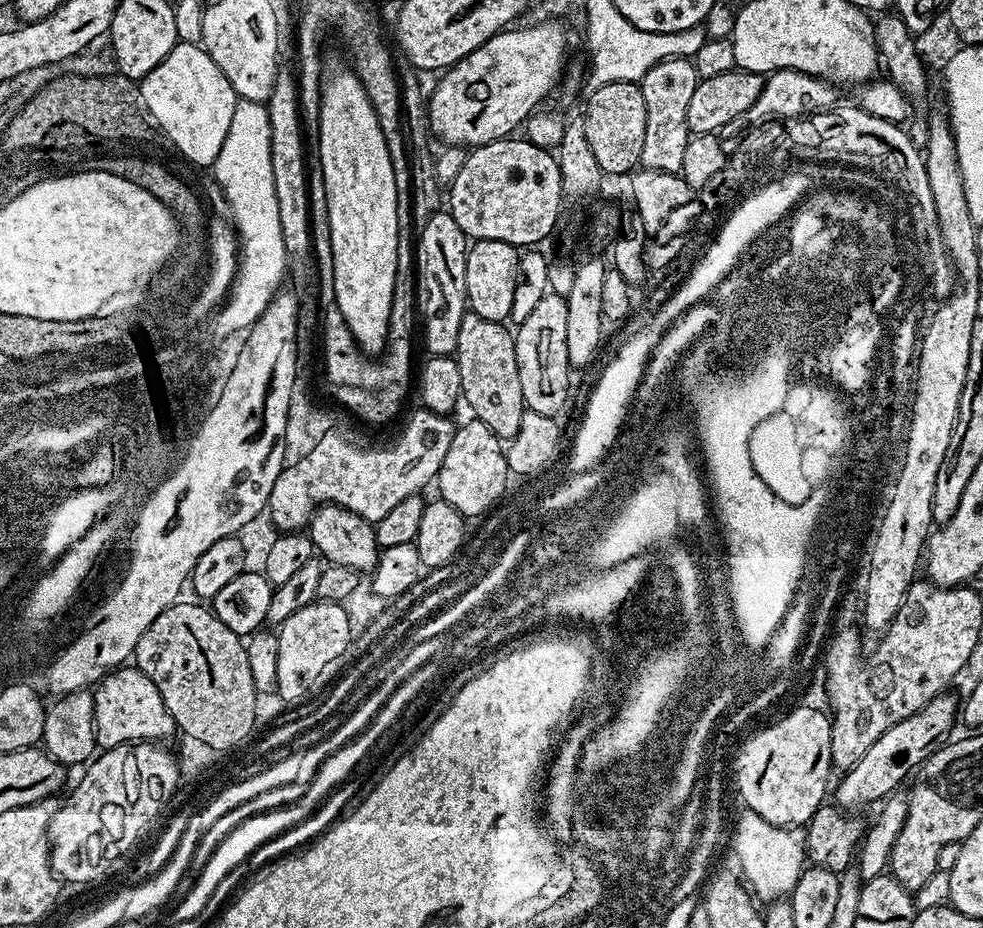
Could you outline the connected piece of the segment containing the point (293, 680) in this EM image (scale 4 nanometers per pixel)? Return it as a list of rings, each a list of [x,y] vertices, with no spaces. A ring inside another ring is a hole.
[[[313,602],[288,620],[288,637],[283,637],[278,654],[276,694],[288,704],[296,704],[314,686],[320,684],[322,674],[333,667],[332,663],[343,657],[348,643],[354,639],[354,627],[345,605],[340,602]]]

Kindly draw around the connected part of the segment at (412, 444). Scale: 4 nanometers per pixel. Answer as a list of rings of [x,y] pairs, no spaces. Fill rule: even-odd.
[[[427,410],[419,411],[409,418],[408,425],[385,448],[367,448],[364,444],[356,444],[350,433],[340,428],[325,427],[317,438],[318,446],[302,462],[288,468],[281,467],[278,482],[274,482],[274,490],[270,490],[266,509],[266,516],[272,519],[273,526],[277,528],[275,531],[283,534],[307,529],[312,513],[322,504],[339,504],[362,519],[375,522],[386,518],[386,514],[390,514],[398,502],[406,502],[406,498],[423,493],[423,488],[439,477],[440,467],[446,458],[446,450],[450,450],[457,425],[451,424],[448,416]]]

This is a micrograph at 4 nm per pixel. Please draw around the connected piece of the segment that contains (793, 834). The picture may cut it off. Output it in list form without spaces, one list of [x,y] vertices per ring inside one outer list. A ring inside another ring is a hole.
[[[747,810],[741,811],[741,813],[741,816],[736,820],[736,856],[740,859],[741,870],[744,871],[745,877],[743,876],[743,879],[746,881],[747,887],[752,890],[761,884],[764,887],[765,901],[779,901],[795,890],[799,876],[805,870],[804,832],[790,828],[779,828],[777,824],[766,822],[758,814]]]

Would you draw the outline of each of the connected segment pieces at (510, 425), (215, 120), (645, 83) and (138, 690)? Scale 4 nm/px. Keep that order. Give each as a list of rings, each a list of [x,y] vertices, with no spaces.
[[[471,310],[464,313],[462,330],[454,358],[462,373],[462,400],[472,407],[471,415],[481,420],[501,441],[510,442],[522,426],[526,405],[522,398],[522,381],[518,378],[516,337],[498,320],[487,320]]]
[[[177,42],[170,54],[139,81],[138,87],[150,114],[160,117],[170,144],[192,164],[215,165],[218,150],[226,142],[226,130],[230,130],[238,97],[214,58],[200,44]]]
[[[679,56],[658,62],[638,81],[642,98],[646,98],[646,143],[642,146],[640,164],[650,170],[679,173],[682,158],[690,139],[686,110],[690,110],[690,97],[698,83],[696,68],[691,59]]]
[[[121,666],[109,672],[95,685],[92,697],[96,743],[101,749],[115,750],[120,744],[133,742],[164,742],[171,732],[177,731],[166,702],[162,702],[162,694],[158,694],[158,686],[135,666]]]

